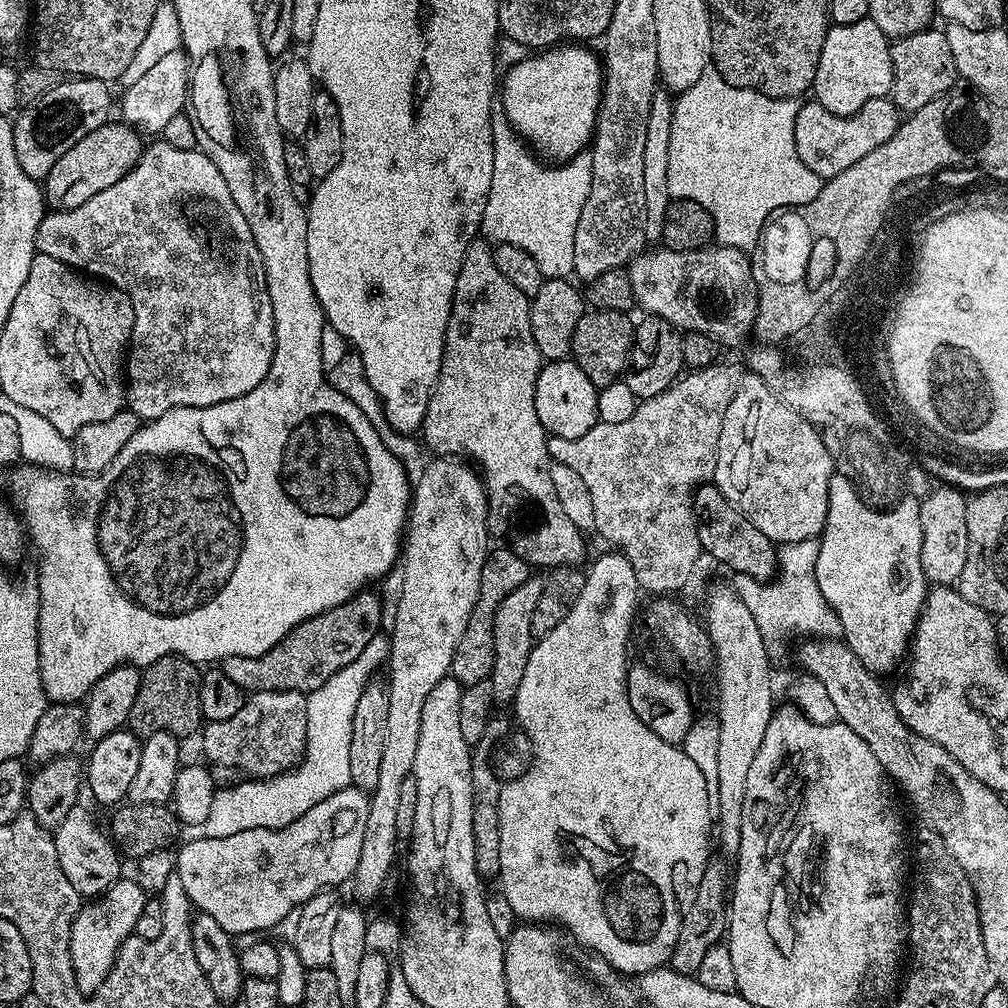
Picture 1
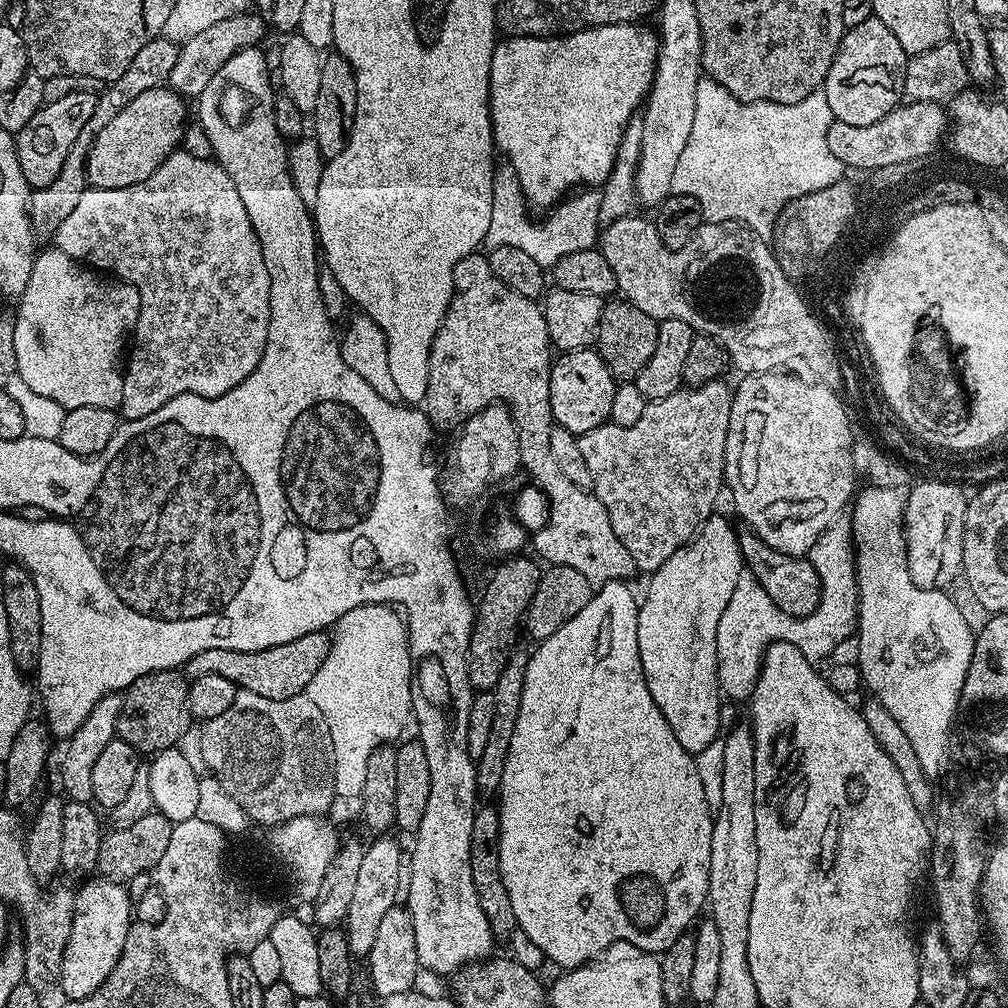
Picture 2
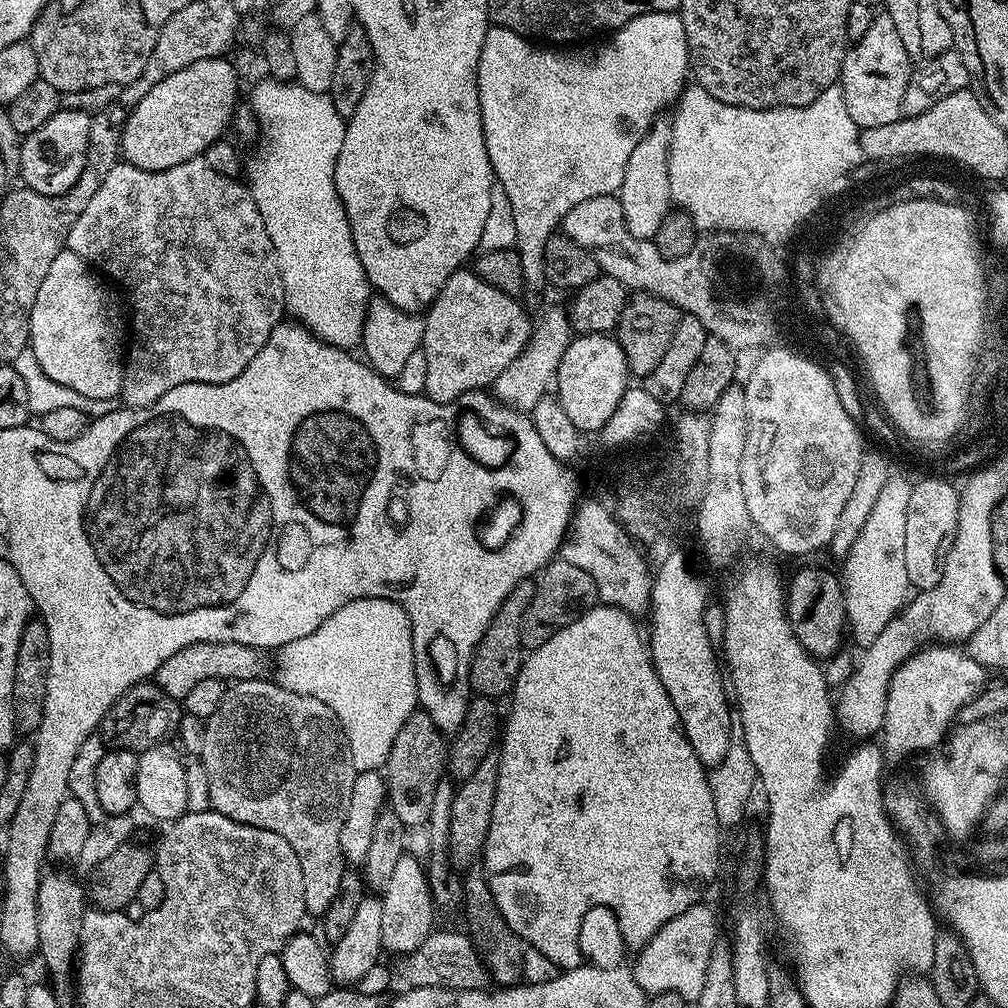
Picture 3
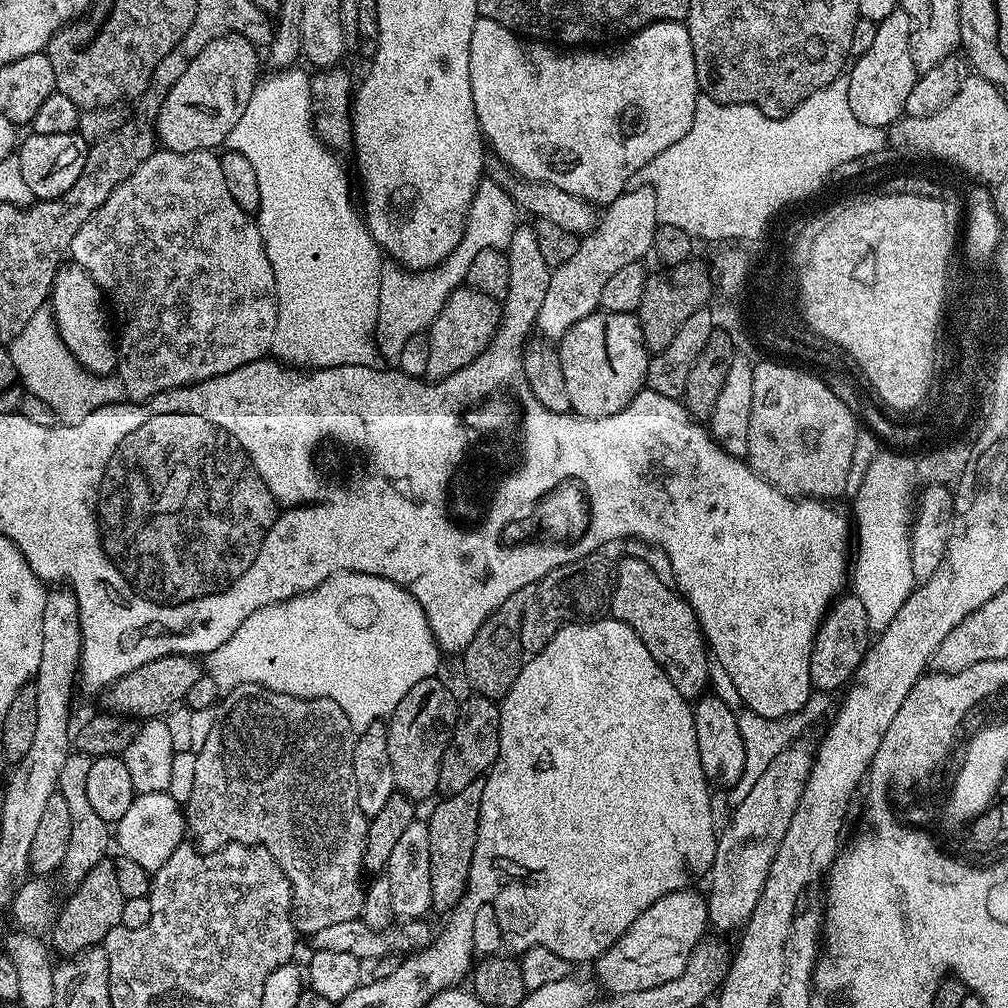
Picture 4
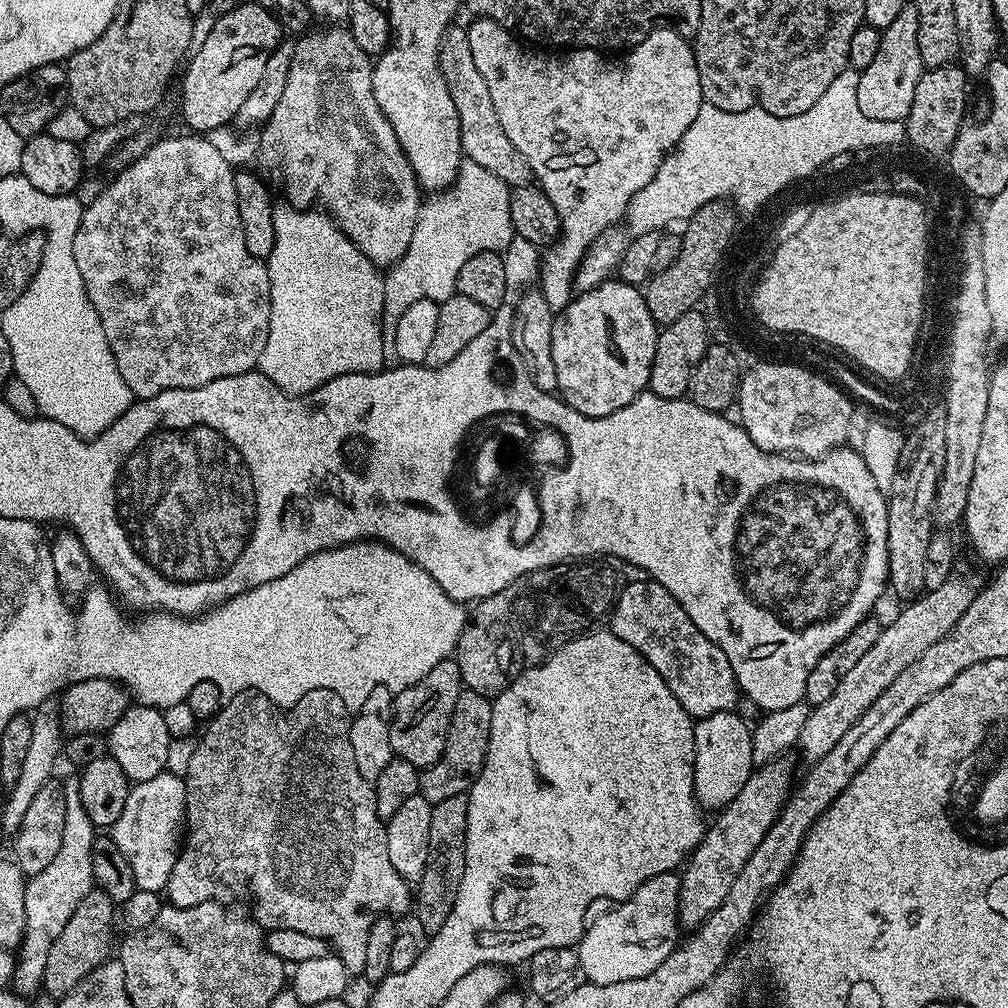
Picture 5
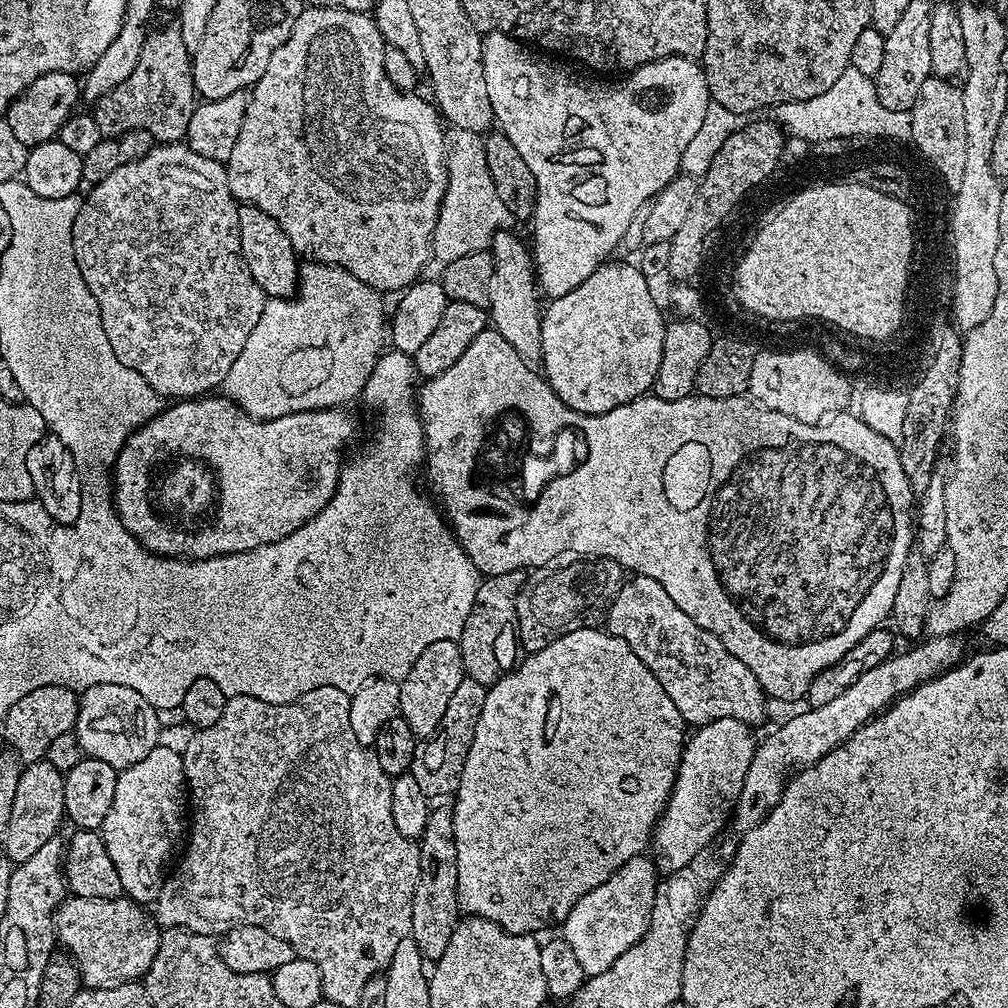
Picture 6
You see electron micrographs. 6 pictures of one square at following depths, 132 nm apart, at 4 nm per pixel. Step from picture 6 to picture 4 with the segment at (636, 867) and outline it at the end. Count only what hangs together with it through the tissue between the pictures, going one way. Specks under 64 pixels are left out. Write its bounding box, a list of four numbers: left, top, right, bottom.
[594,887,709,996]

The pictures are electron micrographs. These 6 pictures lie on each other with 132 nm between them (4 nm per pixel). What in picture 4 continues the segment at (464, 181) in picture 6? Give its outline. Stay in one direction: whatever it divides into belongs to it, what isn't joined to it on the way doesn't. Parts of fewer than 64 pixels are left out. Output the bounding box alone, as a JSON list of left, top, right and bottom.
[376,179,518,361]

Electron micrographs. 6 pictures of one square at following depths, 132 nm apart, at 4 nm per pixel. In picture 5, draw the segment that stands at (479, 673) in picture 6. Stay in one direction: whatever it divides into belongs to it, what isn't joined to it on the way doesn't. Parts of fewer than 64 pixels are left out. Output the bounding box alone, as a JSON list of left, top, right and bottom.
[454,584,518,698]

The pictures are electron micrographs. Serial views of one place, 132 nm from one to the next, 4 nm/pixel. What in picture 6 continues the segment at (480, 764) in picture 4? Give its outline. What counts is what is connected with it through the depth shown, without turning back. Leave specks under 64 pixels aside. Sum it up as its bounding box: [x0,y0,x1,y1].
[410,678,487,797]

